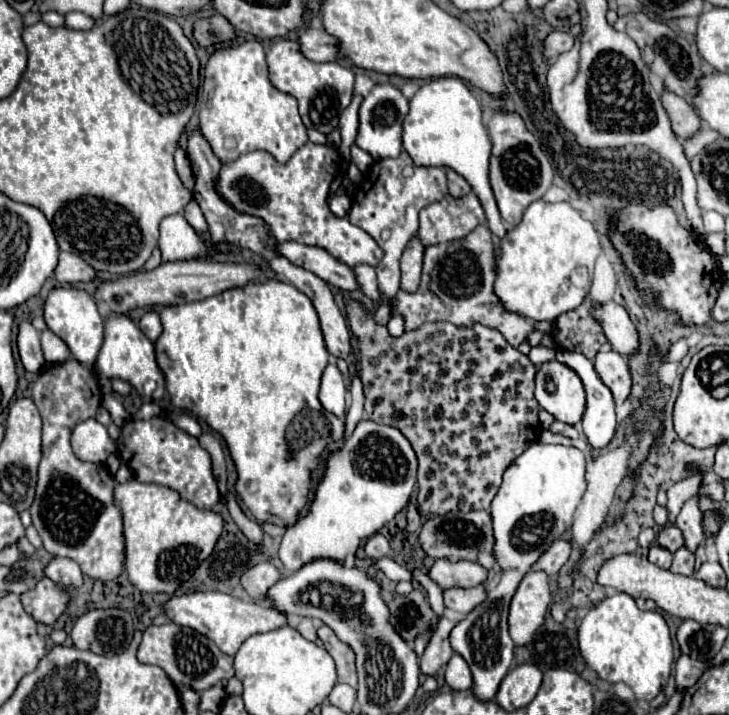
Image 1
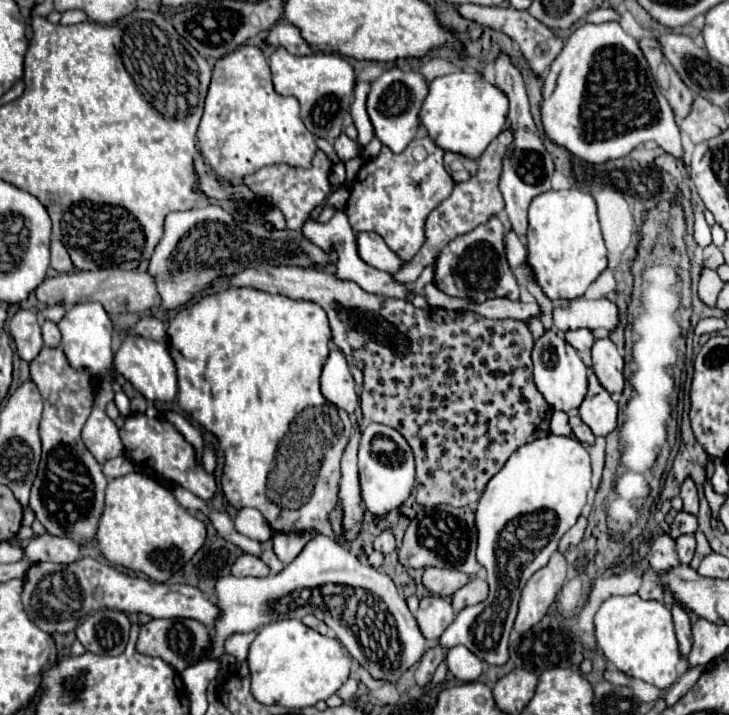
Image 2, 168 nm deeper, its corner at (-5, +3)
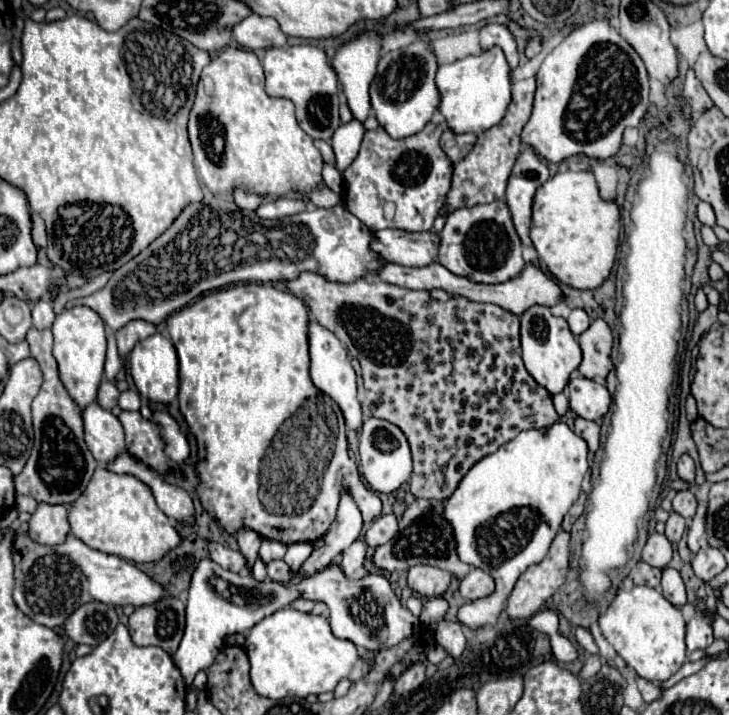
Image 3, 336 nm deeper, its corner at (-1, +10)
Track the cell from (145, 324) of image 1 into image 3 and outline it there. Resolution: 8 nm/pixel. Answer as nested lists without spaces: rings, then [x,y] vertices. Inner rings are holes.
[[[131,321],[127,323],[123,329],[119,329],[115,335],[117,335],[117,347],[119,347],[119,355],[121,357],[129,357],[131,349],[147,339],[149,335],[153,335],[157,329],[153,323],[147,323],[147,321]]]

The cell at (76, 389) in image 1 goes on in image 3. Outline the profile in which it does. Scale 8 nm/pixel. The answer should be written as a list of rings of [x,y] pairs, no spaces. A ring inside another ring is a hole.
[[[31,327],[27,333],[27,343],[31,347],[31,355],[39,361],[43,371],[43,385],[37,397],[33,399],[33,429],[35,429],[35,443],[27,465],[19,475],[15,475],[15,491],[17,495],[31,495],[37,503],[63,503],[71,505],[91,481],[91,475],[97,467],[91,451],[83,439],[83,421],[81,411],[75,401],[65,391],[63,383],[59,381],[57,361],[51,355],[53,335],[51,329],[35,329]]]

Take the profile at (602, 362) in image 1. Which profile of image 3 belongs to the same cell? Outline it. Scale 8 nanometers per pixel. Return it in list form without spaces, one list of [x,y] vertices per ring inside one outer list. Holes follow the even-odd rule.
[[[593,319],[589,329],[585,329],[577,337],[577,341],[583,351],[583,361],[577,371],[587,379],[605,379],[607,373],[613,369],[613,335],[609,325],[603,319]]]

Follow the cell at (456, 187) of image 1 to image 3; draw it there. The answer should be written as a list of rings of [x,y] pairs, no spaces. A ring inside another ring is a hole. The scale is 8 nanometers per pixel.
[[[445,129],[443,137],[441,137],[441,147],[443,151],[449,155],[449,159],[453,163],[461,161],[475,145],[477,141],[477,135],[475,133],[453,133],[451,129]]]

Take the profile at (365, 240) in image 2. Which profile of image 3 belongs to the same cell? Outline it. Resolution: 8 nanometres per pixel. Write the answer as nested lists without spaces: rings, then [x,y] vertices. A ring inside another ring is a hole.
[[[383,229],[375,231],[375,241],[371,247],[391,263],[407,267],[425,267],[437,259],[439,253],[439,233],[407,233],[403,229]]]

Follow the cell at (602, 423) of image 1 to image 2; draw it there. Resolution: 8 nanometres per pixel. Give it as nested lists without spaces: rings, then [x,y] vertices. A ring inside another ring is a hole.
[[[589,370],[589,392],[579,408],[581,420],[595,436],[607,436],[617,428],[617,404],[611,394],[599,384],[597,376]]]

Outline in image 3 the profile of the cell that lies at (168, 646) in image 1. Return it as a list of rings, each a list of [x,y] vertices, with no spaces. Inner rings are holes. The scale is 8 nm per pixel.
[[[167,595],[157,603],[137,607],[127,625],[135,645],[157,645],[173,655],[185,629],[185,605]]]

